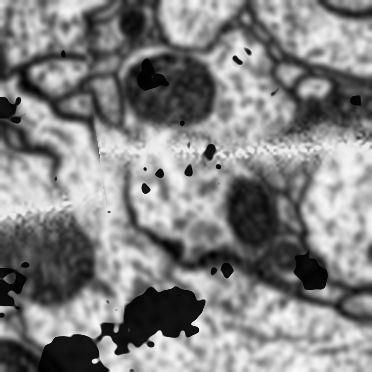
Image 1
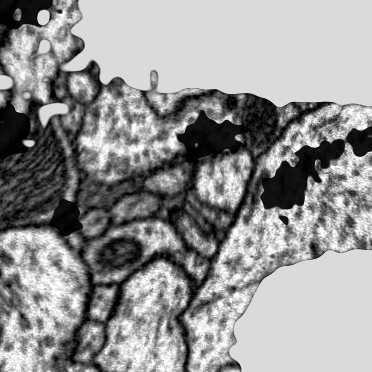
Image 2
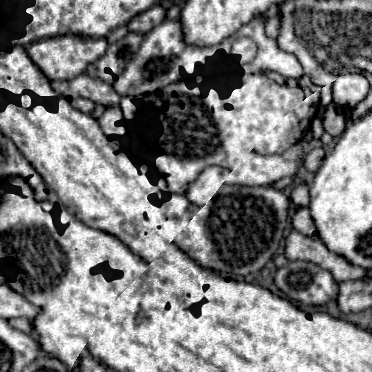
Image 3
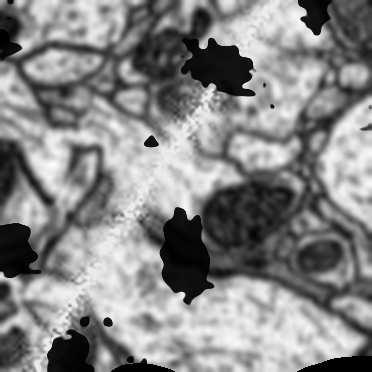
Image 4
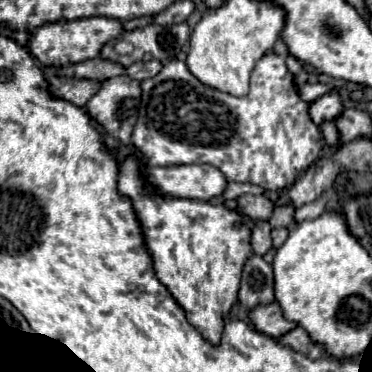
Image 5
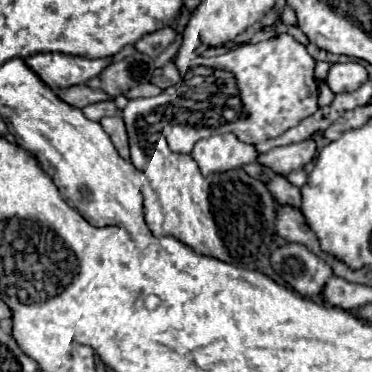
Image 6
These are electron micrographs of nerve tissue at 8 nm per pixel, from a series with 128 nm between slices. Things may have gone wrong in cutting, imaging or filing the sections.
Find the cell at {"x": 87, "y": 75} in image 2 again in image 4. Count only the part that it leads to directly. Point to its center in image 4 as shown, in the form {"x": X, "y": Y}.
{"x": 354, "y": 76}

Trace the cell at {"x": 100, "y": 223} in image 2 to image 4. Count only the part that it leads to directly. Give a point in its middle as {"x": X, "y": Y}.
{"x": 317, "y": 139}

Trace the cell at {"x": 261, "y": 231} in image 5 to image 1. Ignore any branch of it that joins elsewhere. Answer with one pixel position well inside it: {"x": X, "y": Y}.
{"x": 286, "y": 209}

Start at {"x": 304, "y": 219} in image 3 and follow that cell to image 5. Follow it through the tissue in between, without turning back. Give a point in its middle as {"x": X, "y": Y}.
{"x": 258, "y": 207}

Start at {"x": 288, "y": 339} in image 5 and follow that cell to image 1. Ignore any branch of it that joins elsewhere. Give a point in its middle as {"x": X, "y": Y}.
{"x": 362, "y": 304}

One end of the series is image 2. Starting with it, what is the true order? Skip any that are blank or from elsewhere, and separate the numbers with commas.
2, 5, 1, 6, 3, 4

